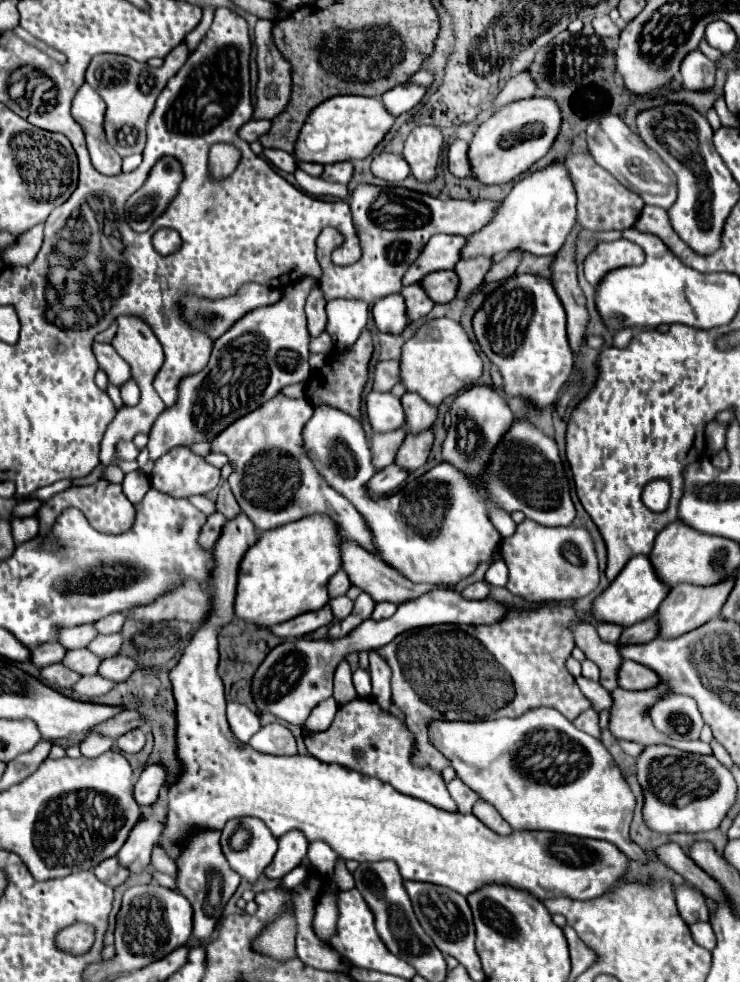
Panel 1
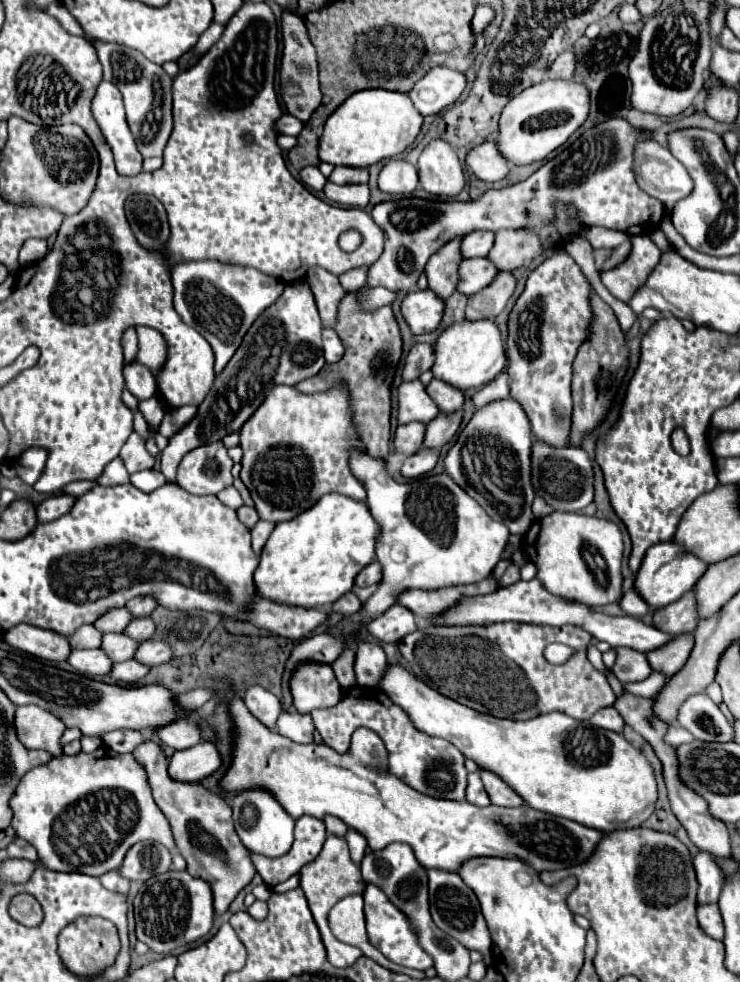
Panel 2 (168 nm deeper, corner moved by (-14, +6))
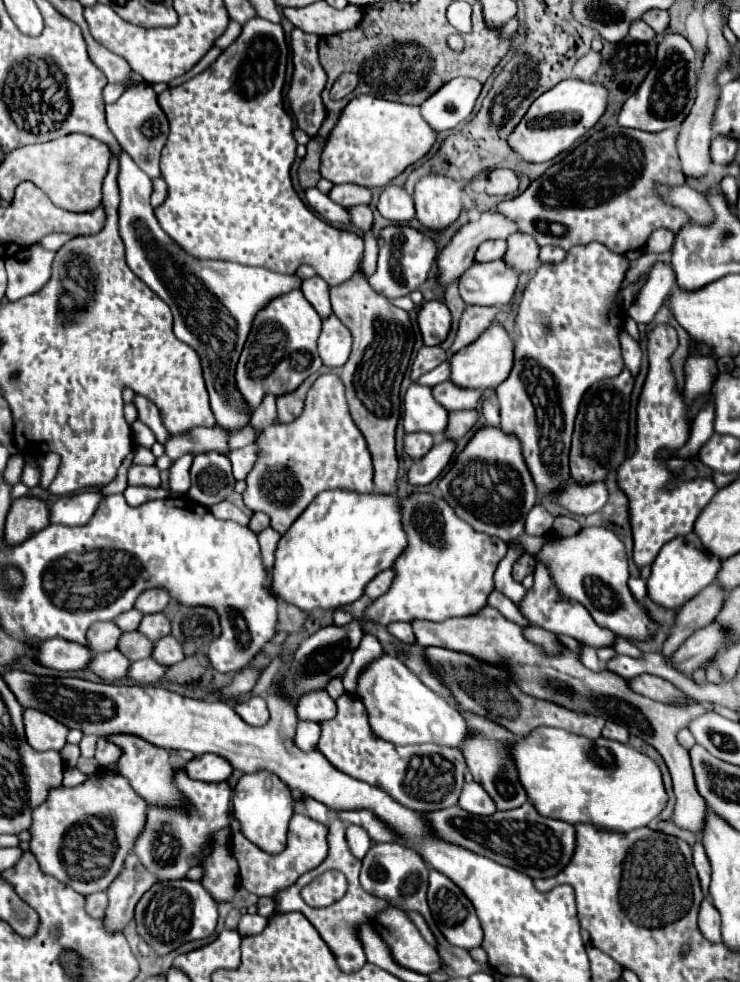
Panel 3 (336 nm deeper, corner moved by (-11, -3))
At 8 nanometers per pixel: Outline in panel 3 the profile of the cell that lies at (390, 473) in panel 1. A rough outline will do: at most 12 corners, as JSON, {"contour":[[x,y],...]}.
{"contour":[[443,439],[409,469],[409,483],[429,485],[451,461],[455,441]]}

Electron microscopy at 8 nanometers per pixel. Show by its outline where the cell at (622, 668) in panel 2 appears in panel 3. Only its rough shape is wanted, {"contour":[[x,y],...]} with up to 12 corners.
{"contour":[[639,675],[629,679],[637,693],[675,707],[691,699],[673,683]]}

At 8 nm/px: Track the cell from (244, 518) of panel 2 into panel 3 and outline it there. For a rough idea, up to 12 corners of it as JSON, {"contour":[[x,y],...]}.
{"contour":[[253,513],[249,529],[259,533],[269,527],[265,513]]}

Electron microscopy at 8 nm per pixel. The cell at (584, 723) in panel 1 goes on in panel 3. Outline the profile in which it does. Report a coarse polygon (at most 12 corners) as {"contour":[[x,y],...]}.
{"contour":[[607,721],[605,739],[627,743],[629,731]]}

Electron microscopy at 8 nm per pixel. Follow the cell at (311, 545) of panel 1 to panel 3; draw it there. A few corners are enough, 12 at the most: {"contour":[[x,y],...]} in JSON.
{"contour":[[329,489],[281,537],[273,593],[357,601],[407,549],[401,499]]}

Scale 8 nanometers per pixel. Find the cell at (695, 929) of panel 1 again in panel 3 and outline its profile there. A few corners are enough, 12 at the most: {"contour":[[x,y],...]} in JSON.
{"contour":[[701,903],[699,929],[709,941],[721,941],[719,911]]}

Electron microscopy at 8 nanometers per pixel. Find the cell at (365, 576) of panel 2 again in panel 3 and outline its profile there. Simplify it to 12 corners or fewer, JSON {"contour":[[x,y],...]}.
{"contour":[[395,571],[379,573],[367,587],[365,595],[381,597],[393,583]]}

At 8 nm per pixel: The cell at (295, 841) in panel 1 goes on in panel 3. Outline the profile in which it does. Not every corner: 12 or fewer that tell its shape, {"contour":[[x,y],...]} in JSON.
{"contour":[[295,813],[287,847],[265,853],[231,819],[241,887],[259,897],[327,857],[329,827]]}

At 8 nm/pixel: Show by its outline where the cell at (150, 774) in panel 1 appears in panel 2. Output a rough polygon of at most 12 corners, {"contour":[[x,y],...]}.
{"contour":[[214,744],[174,752],[168,774],[198,782],[220,766]]}

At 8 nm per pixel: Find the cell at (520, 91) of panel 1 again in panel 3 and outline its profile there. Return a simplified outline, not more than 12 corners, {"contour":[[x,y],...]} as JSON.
{"contour":[[591,51],[575,65],[577,79],[591,79],[597,75],[603,59],[601,53]]}

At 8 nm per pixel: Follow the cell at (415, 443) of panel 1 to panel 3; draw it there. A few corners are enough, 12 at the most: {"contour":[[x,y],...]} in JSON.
{"contour":[[475,409],[449,413],[445,437],[453,441],[477,423]]}

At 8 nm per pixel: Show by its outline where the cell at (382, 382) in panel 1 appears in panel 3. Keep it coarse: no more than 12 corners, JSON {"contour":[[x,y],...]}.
{"contour":[[421,347],[411,367],[411,379],[447,361],[441,347]]}

